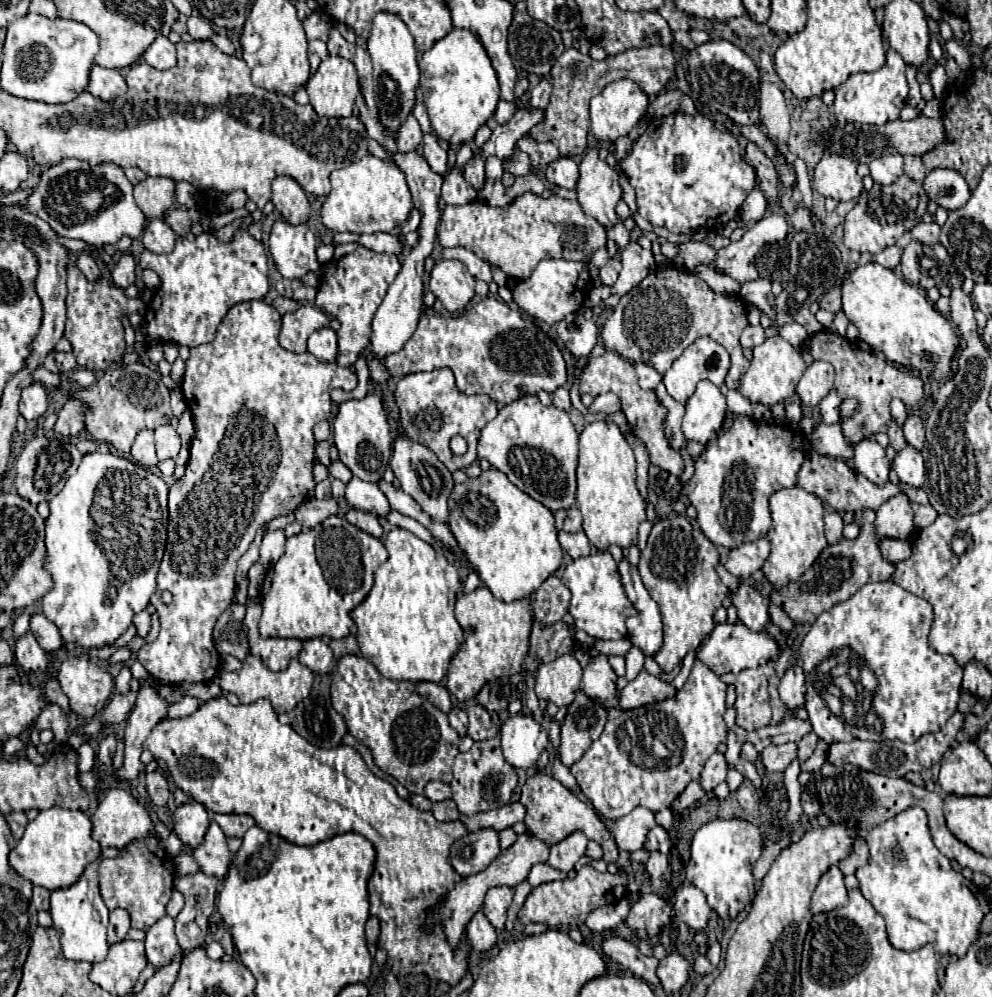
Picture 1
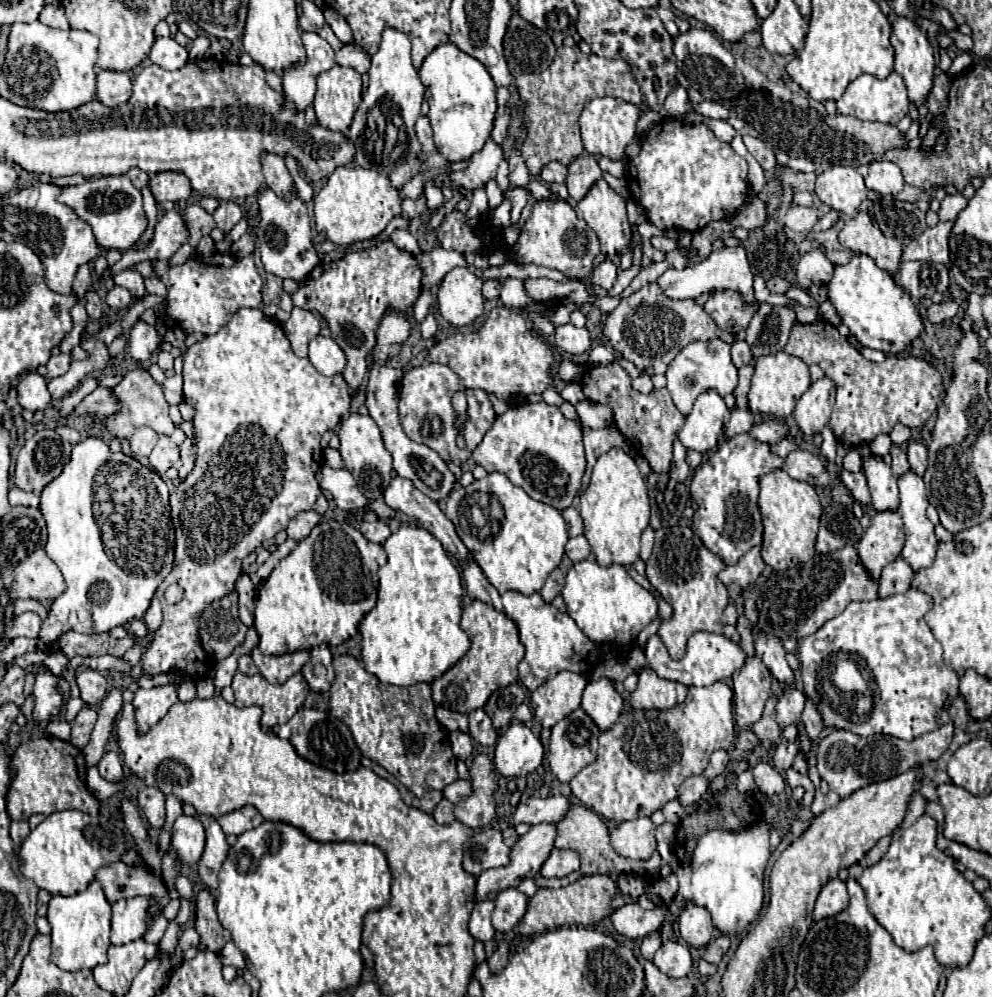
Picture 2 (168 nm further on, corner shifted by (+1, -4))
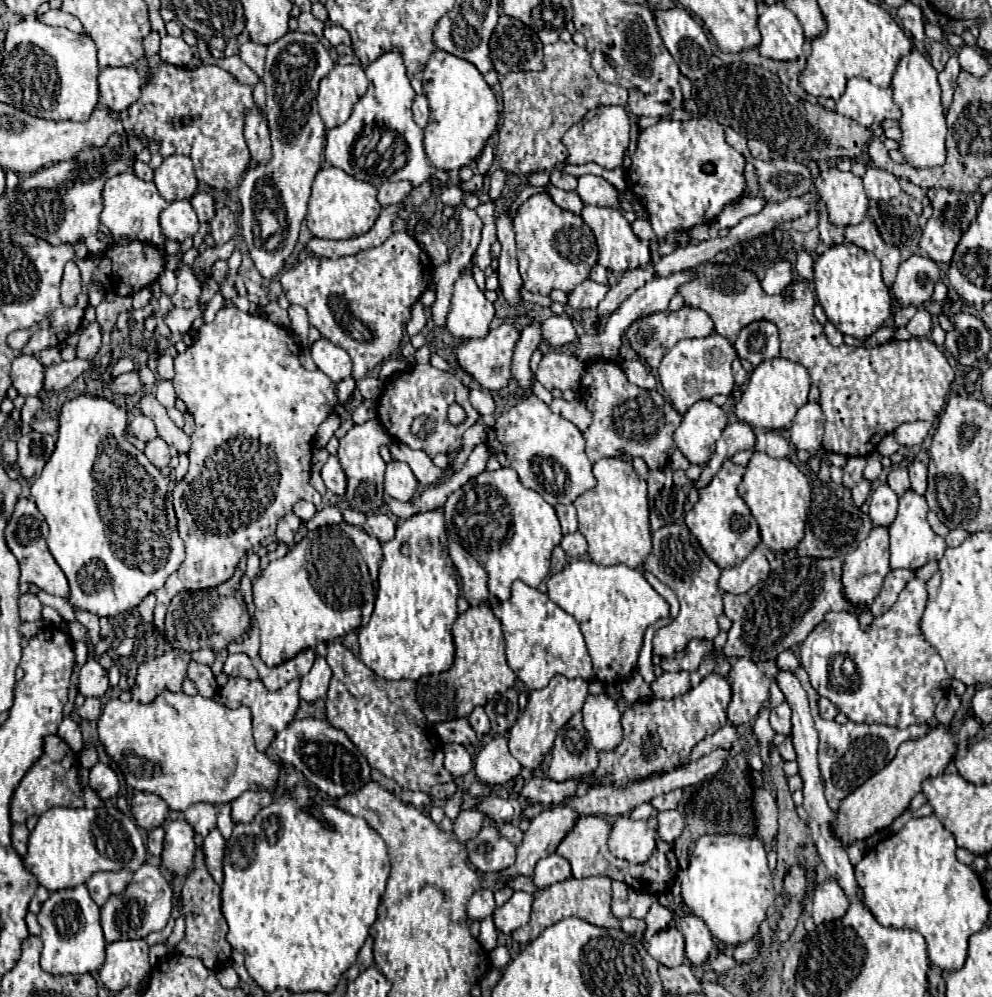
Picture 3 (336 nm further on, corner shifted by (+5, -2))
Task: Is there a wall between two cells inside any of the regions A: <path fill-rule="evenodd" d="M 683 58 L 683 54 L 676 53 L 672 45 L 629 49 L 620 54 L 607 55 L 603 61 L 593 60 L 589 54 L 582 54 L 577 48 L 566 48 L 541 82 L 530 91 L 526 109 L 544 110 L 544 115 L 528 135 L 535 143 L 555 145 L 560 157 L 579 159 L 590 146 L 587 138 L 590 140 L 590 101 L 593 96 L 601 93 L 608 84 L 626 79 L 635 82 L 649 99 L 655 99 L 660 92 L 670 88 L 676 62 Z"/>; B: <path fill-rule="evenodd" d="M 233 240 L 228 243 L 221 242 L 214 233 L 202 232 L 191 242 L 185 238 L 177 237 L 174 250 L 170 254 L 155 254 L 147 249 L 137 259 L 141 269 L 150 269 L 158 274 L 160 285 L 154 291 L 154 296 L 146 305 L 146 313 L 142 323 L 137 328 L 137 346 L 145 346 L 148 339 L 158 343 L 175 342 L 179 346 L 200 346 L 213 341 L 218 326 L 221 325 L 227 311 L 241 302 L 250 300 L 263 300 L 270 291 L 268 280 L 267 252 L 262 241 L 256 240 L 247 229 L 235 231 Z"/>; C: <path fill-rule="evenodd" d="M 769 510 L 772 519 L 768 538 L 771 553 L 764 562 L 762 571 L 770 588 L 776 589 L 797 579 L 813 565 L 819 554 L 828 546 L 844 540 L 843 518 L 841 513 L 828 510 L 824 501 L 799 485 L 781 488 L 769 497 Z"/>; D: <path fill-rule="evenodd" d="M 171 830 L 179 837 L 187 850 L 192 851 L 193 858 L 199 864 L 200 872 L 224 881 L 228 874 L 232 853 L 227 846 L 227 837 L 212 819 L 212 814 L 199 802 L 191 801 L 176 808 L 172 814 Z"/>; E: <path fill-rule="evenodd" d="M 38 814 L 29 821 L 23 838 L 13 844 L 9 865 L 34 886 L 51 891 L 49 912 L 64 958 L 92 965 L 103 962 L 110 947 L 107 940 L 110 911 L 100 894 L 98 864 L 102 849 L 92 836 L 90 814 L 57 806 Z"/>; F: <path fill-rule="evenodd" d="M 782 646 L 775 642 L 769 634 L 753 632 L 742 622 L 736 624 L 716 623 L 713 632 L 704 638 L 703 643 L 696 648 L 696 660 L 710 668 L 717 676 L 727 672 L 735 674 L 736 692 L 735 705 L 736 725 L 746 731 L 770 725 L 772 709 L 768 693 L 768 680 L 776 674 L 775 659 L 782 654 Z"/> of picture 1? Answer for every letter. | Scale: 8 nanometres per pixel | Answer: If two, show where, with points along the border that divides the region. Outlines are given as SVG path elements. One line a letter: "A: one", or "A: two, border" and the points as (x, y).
A: two, border (543, 78), (551, 87), (549, 100), (544, 109)
B: one
C: two, border (827, 509), (823, 516), (823, 533), (828, 544)
D: two, border (211, 818), (202, 842), (191, 850)
E: two, border (98, 861), (95, 860), (89, 863), (78, 879), (67, 887), (51, 891)
F: two, border (773, 660), (769, 659), (764, 664), (743, 669), (735, 674)

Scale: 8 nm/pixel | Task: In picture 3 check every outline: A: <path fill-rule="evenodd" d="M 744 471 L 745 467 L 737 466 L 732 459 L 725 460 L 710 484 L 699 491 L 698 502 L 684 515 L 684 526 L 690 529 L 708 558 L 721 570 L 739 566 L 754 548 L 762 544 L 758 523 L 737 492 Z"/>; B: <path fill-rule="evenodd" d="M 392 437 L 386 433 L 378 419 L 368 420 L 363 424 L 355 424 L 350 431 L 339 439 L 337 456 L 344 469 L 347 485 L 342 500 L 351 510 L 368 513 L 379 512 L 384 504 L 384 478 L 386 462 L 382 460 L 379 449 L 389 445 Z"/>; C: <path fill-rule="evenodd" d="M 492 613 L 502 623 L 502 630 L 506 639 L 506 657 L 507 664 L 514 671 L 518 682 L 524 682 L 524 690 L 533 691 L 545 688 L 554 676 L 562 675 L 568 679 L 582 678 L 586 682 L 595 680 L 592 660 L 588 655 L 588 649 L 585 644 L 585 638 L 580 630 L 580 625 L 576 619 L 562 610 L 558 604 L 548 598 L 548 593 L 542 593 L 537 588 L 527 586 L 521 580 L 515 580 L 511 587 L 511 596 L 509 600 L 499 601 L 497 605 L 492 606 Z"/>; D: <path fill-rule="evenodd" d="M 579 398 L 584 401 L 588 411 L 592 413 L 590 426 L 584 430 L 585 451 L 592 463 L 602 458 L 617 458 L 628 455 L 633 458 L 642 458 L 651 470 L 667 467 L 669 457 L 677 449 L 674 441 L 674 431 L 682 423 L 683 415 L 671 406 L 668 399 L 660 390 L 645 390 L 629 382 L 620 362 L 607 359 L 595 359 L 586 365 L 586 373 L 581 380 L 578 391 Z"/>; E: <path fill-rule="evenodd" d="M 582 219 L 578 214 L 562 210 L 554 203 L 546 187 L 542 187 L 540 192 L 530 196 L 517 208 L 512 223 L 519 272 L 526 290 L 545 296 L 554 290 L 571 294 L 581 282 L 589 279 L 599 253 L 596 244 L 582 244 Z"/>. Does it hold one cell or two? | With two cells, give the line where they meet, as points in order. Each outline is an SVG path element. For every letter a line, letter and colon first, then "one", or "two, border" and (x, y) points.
A: one
B: one
C: one
D: one
E: one

